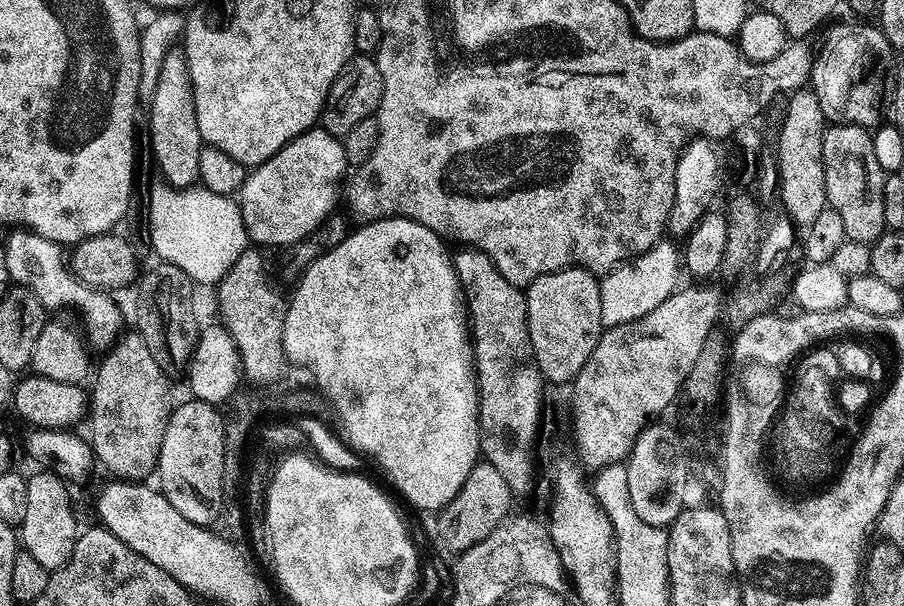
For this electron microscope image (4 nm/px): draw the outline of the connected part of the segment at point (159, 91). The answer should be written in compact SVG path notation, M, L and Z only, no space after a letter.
M173 50L162 62L158 82L148 104L148 140L152 143L152 156L164 175L167 187L183 190L191 188L200 179L198 154L202 147L198 130L198 114L194 114L194 90L190 82L190 70L183 51Z

